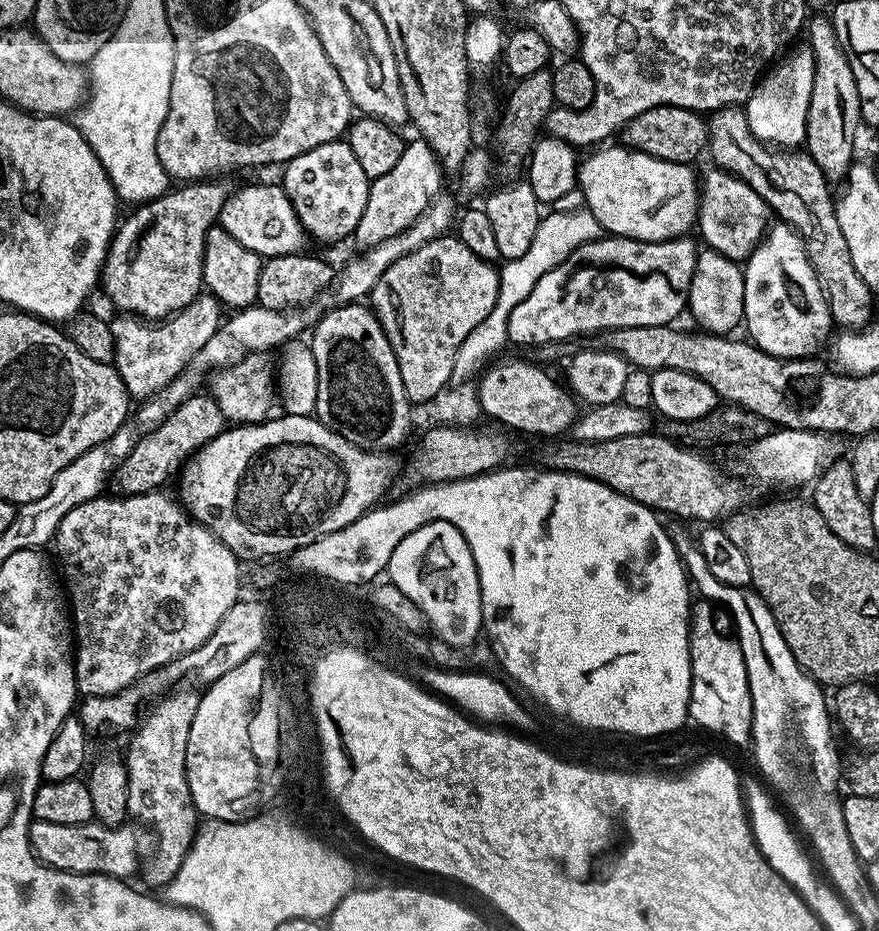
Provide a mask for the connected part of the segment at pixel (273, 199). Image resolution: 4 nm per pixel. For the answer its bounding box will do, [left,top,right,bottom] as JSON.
[219,184,306,258]

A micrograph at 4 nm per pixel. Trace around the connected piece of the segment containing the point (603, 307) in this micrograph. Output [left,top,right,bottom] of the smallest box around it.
[508,235,697,344]

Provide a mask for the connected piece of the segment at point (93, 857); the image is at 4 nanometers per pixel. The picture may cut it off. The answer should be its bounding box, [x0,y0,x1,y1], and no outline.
[28,819,138,878]

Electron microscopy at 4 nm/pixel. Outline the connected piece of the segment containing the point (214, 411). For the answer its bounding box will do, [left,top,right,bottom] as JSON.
[114,394,225,496]

